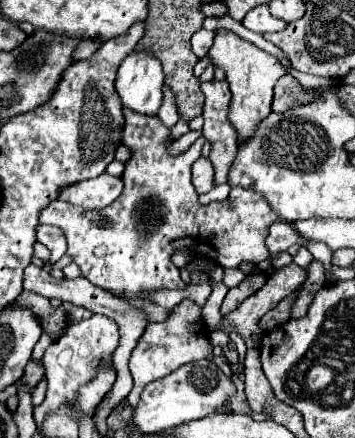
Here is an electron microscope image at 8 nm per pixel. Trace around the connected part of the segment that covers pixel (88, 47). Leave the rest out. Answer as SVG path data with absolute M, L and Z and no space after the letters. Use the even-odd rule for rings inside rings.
M85 40L83 44L77 46L73 58L75 58L75 60L85 60L85 58L89 58L97 48L99 48L99 40Z

